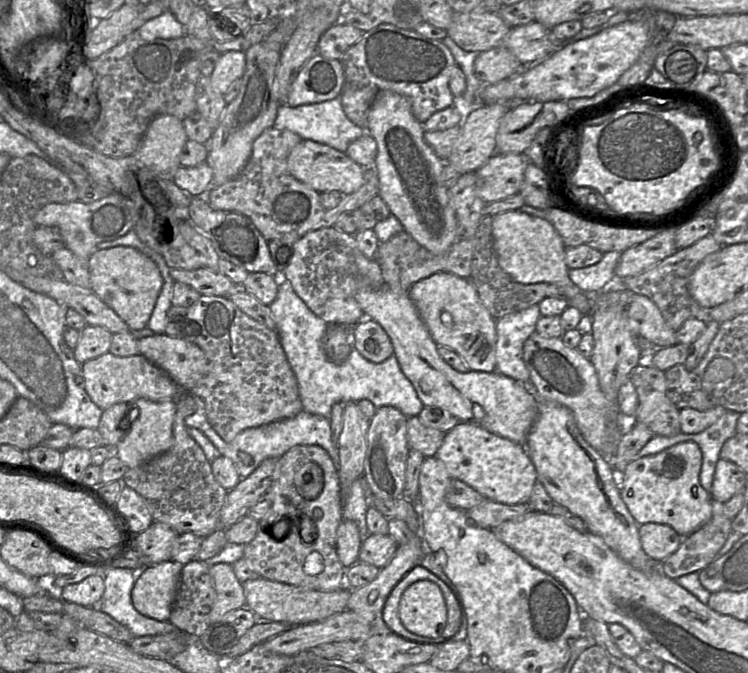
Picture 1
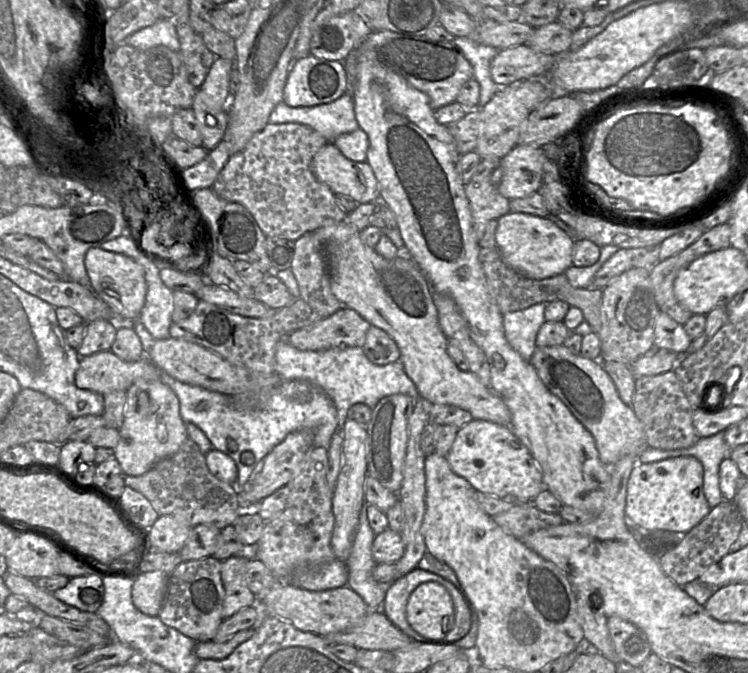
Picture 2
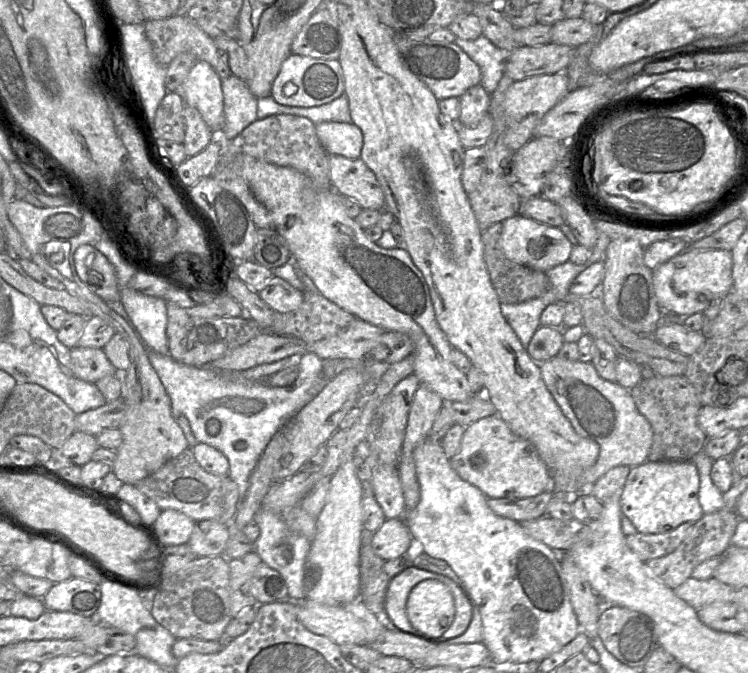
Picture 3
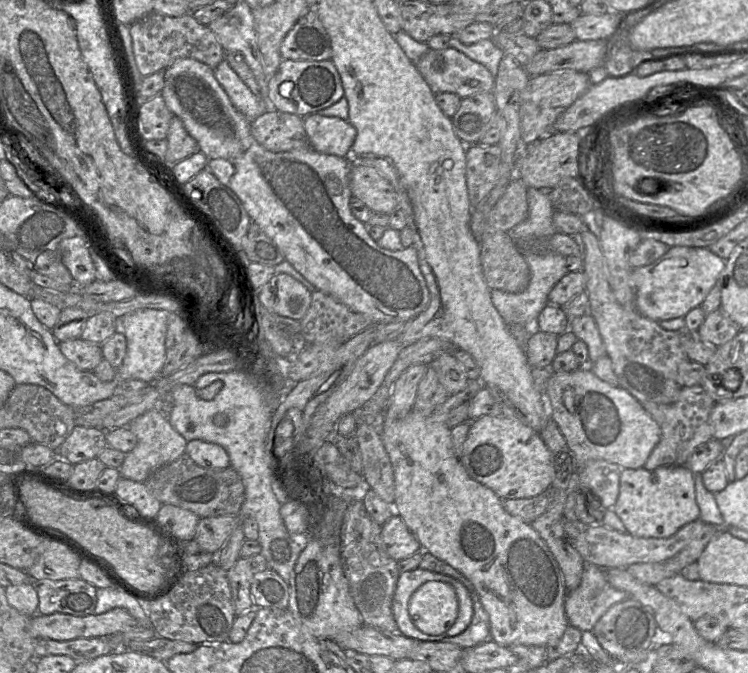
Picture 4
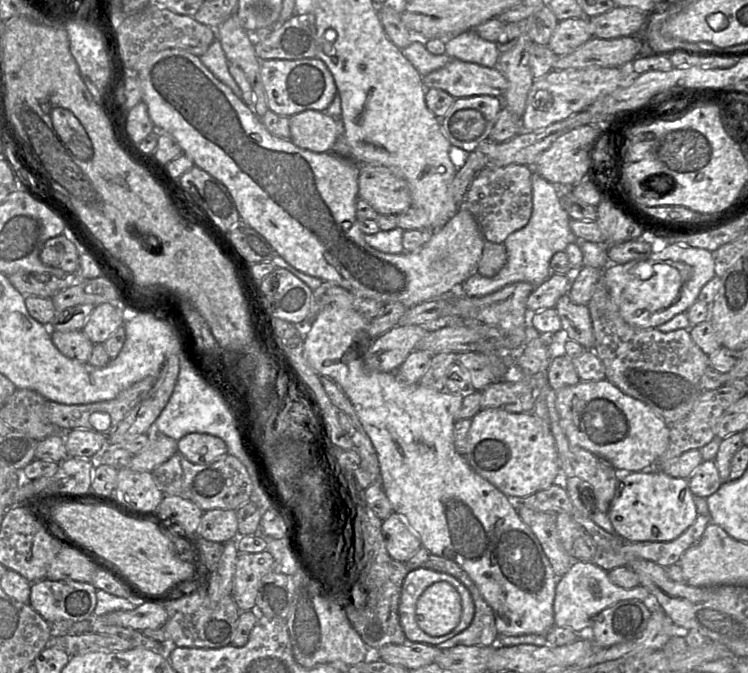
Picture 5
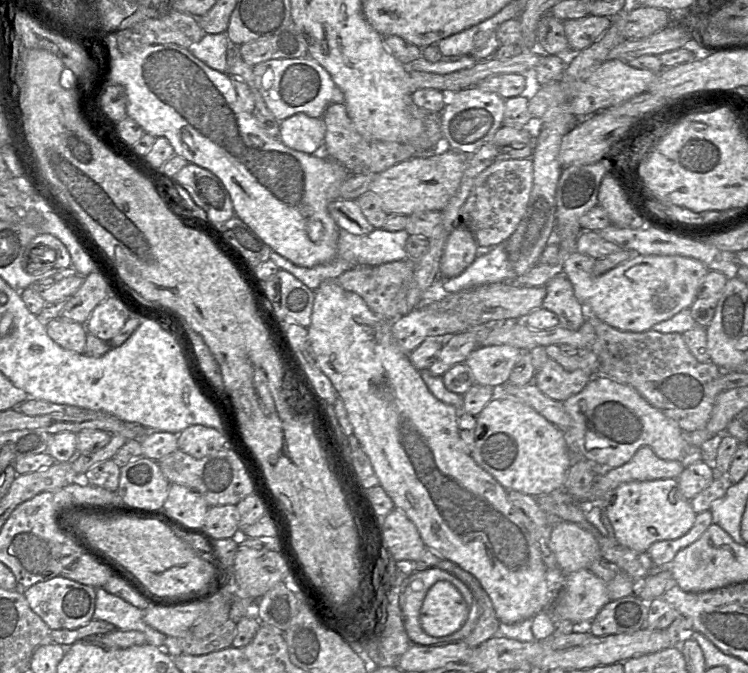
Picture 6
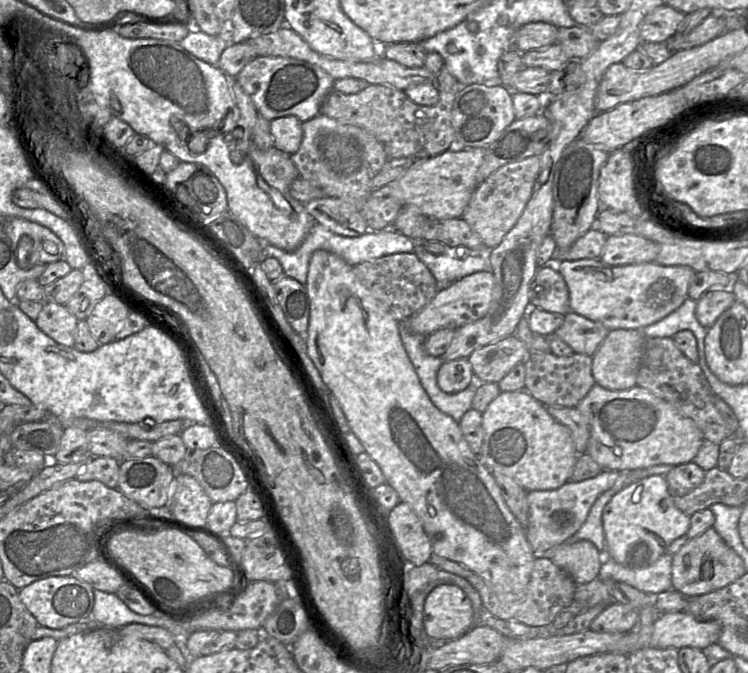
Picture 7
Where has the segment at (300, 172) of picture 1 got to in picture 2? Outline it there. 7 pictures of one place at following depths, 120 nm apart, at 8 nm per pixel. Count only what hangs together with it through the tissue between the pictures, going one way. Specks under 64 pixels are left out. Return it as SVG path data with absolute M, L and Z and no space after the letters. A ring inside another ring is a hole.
M333 142L321 147L312 160L316 178L335 194L352 198L357 204L379 200L379 184L367 161L348 159Z

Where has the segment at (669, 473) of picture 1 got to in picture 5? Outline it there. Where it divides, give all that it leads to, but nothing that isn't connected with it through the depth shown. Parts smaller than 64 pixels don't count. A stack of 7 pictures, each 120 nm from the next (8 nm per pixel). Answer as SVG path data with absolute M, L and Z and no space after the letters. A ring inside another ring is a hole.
M617 469L617 488L608 516L615 534L630 542L669 542L678 538L696 520L698 513L688 479L674 478L661 470L639 472Z

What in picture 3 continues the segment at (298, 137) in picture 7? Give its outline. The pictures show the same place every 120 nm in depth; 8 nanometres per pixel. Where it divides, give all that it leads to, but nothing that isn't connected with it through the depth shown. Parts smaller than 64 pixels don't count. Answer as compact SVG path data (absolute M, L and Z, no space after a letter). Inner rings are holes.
M321 122L316 124L317 137L329 155L357 159L363 147L363 133L354 123Z

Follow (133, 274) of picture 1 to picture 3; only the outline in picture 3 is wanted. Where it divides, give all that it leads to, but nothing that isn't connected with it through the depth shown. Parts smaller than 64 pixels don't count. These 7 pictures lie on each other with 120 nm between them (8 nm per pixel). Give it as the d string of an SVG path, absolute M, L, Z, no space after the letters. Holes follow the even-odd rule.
M91 244L79 246L73 262L79 278L103 301L120 300L115 269L108 258Z

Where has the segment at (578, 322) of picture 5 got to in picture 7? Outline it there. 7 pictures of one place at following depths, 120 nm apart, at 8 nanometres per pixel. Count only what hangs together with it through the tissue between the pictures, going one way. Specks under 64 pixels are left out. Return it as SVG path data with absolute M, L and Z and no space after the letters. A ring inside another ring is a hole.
M538 267L530 285L530 305L563 316L571 311L567 284L555 267Z

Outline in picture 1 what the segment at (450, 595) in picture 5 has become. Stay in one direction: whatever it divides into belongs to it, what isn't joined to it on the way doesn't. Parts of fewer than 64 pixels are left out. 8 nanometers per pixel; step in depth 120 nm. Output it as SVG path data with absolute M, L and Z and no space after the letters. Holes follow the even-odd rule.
M429 580L416 581L401 596L399 617L413 634L441 637L447 623L447 607L441 589Z

